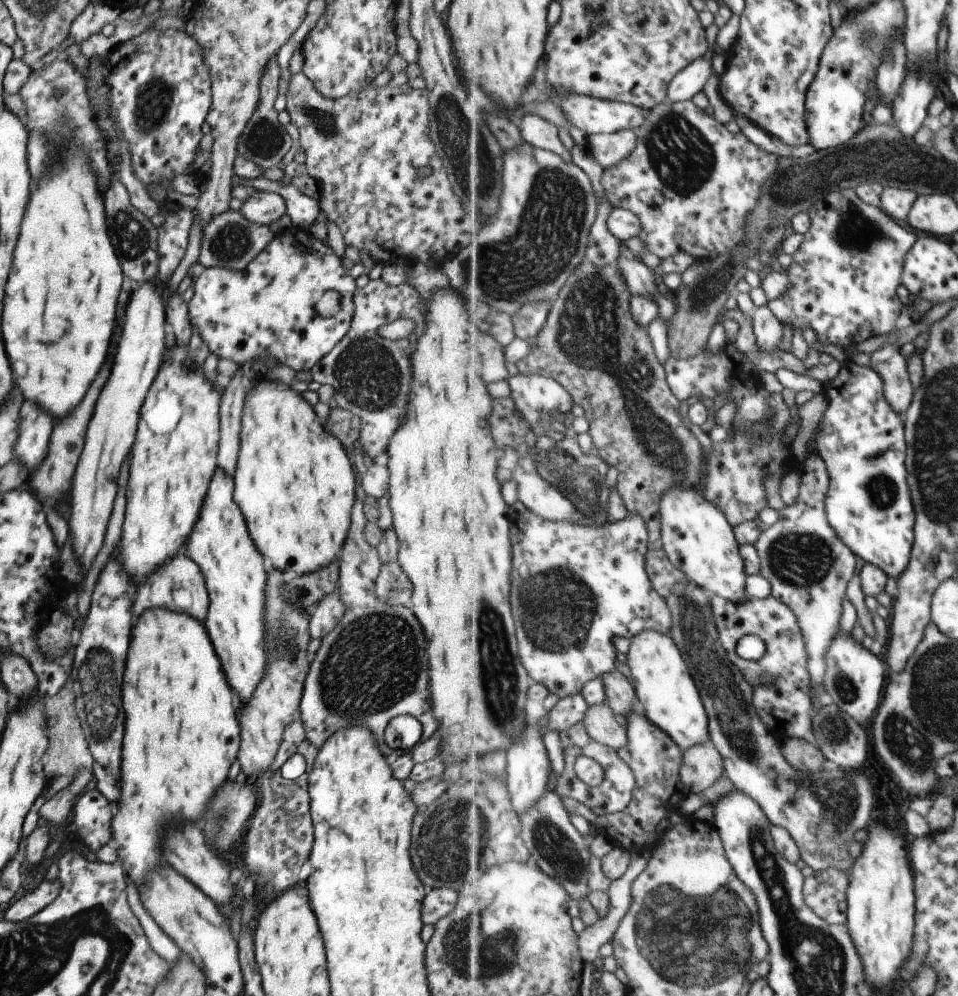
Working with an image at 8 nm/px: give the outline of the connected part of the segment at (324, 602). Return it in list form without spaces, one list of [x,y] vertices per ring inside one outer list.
[[[337,588],[318,600],[317,608],[308,618],[308,635],[311,639],[320,640],[333,630],[344,613],[344,604],[341,602]]]

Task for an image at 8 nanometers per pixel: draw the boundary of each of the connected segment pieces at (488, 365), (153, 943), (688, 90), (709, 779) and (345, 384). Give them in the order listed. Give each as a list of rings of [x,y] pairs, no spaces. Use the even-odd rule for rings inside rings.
[[[481,334],[481,358],[483,358],[483,378],[485,382],[507,381],[510,377],[504,346],[495,338]]]
[[[125,876],[126,901],[140,927],[143,929],[148,940],[148,945],[153,952],[162,958],[166,963],[173,964],[180,957],[180,950],[176,944],[153,922],[153,919],[147,914],[138,897],[136,886]]]
[[[697,59],[681,70],[668,88],[668,100],[671,102],[691,101],[699,94],[713,74],[711,60]]]
[[[712,741],[685,749],[682,754],[681,778],[696,794],[700,795],[703,790],[713,786],[723,770],[723,757]]]
[[[379,278],[368,280],[365,286],[356,289],[352,301],[353,312],[345,336],[310,368],[310,373],[315,382],[333,388],[332,403],[360,418],[356,443],[373,458],[385,450],[389,436],[401,424],[405,412],[409,392],[409,354],[413,350],[413,338],[425,328],[421,316],[424,300],[407,283],[389,286]],[[397,318],[409,318],[415,323],[411,336],[392,341],[377,334],[379,326]]]

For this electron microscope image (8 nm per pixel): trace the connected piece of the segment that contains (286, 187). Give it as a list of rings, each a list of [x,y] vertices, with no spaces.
[[[263,176],[259,178],[241,178],[241,184],[231,185],[233,187],[250,187],[255,191],[267,191],[277,193],[284,200],[286,214],[289,216],[292,228],[307,231],[317,216],[318,202],[301,194],[291,183],[284,184],[279,181],[270,181]]]

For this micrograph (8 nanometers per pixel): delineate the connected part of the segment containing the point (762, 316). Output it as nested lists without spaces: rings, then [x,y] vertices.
[[[755,307],[752,319],[759,348],[768,351],[779,350],[786,326],[777,318],[771,307]]]

